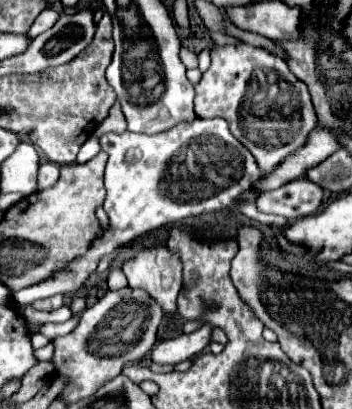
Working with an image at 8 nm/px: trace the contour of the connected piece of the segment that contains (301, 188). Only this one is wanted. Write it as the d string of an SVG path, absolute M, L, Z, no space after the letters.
M296 179L278 189L266 191L258 197L256 205L264 213L276 213L288 221L318 211L324 199L324 189L310 179Z

